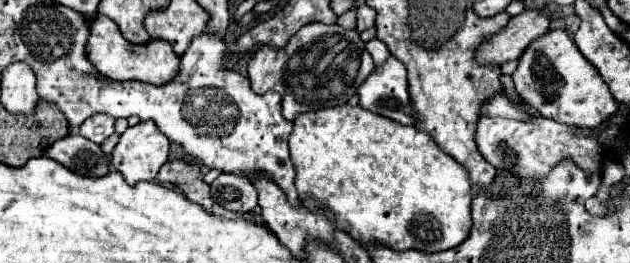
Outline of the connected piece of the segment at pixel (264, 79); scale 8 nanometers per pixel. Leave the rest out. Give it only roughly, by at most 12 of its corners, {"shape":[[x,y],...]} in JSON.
{"shape":[[306,24],[248,62],[282,116],[348,102],[374,70],[356,30]]}

